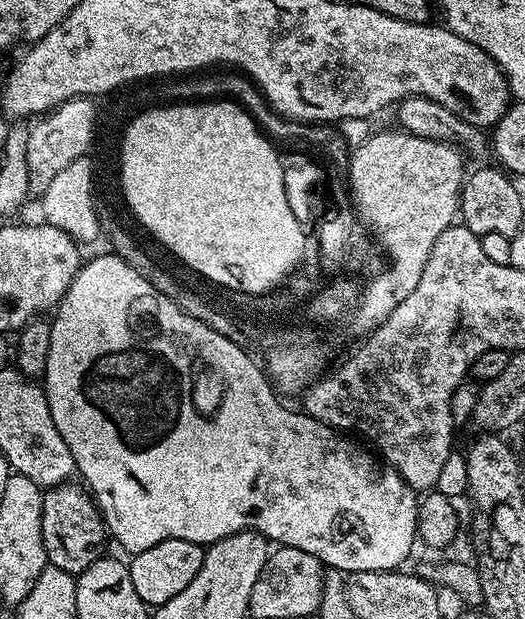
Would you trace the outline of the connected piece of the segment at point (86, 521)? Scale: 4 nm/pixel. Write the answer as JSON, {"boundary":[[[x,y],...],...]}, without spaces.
{"boundary":[[[67,482],[45,489],[42,501],[42,533],[47,561],[76,578],[84,570],[88,570],[92,562],[103,559],[102,547],[106,540],[108,544],[108,533],[102,513],[99,512],[93,496],[78,482]]]}

